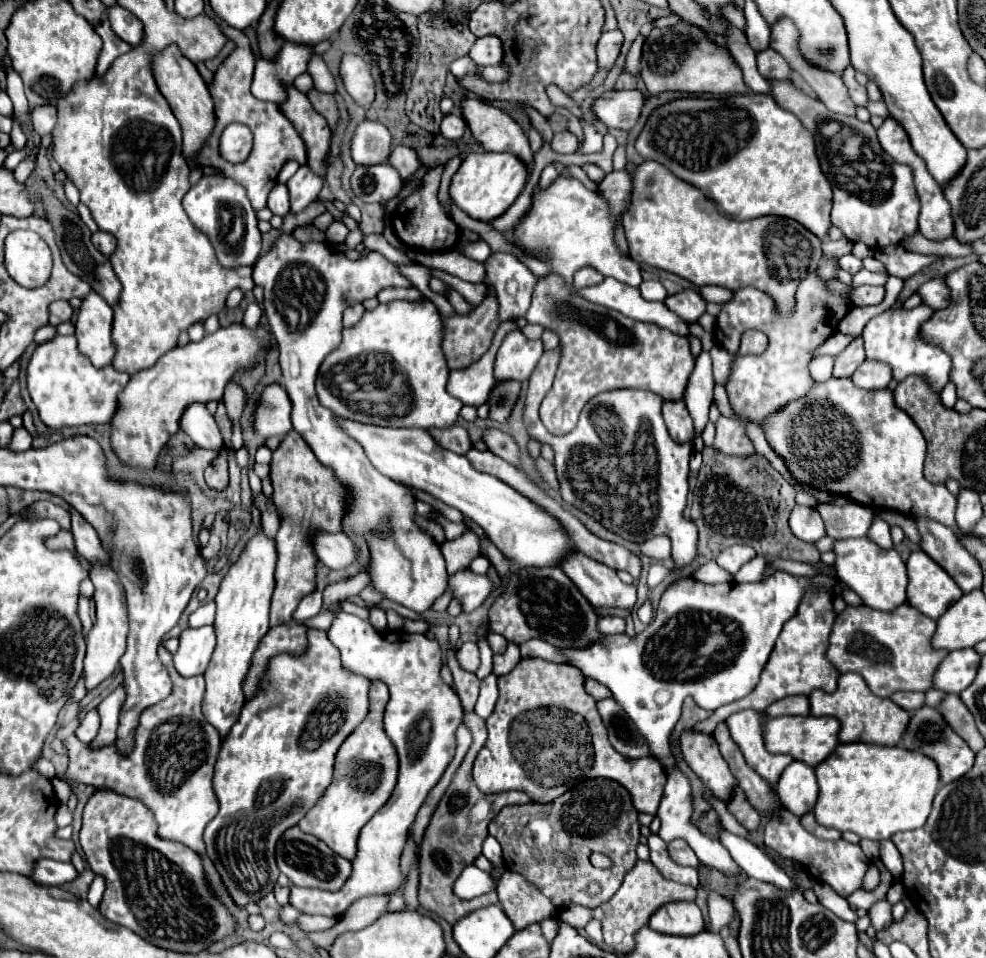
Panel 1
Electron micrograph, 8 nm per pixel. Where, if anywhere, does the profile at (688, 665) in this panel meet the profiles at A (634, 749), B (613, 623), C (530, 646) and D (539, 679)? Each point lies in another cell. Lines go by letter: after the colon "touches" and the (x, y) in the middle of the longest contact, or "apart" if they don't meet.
A: touches (633, 723)
B: touches (615, 633)
C: touches (565, 656)
D: touches (659, 763)

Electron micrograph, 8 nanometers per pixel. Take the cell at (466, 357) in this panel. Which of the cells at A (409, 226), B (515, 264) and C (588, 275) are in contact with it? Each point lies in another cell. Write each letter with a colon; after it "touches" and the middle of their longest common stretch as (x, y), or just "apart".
A: apart
B: touches (497, 303)
C: apart

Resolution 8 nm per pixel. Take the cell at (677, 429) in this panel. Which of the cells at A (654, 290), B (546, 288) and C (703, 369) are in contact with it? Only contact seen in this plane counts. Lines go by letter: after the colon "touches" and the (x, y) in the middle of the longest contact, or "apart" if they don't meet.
A: apart
B: touches (672, 400)
C: touches (690, 417)

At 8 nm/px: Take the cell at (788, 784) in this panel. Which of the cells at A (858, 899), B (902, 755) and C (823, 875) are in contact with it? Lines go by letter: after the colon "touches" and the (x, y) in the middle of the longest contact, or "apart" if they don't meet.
A: apart
B: touches (817, 787)
C: touches (790, 812)

